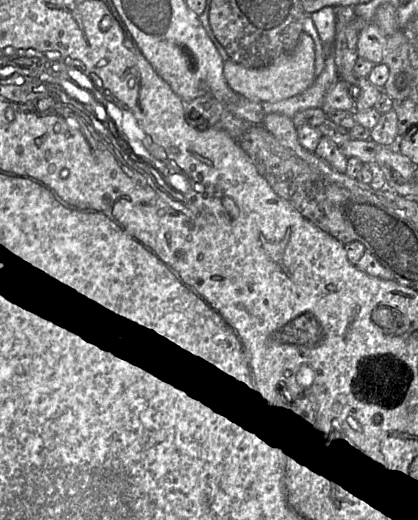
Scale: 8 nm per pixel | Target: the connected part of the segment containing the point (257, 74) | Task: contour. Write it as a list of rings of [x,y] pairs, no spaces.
[[[303,32],[295,48],[263,68],[248,68],[231,59],[224,61],[224,78],[239,96],[256,102],[278,102],[307,90],[315,81],[315,44],[312,37]]]

